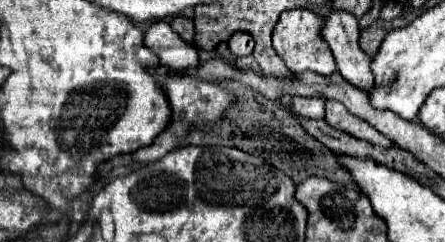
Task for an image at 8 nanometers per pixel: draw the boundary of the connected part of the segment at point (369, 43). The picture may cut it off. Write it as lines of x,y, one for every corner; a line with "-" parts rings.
376,19
370,27
360,31
360,49
368,55
374,57
374,53
380,49
380,41
386,37
386,33
392,29
390,21

